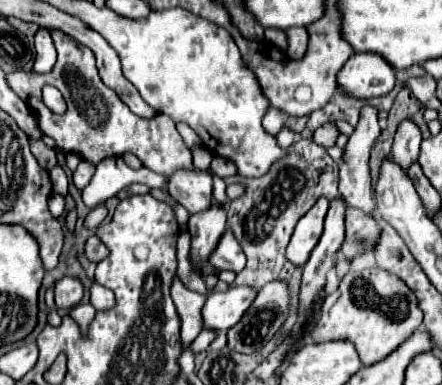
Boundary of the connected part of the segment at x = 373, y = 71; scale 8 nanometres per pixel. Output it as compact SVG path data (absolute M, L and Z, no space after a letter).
M352 54L338 72L338 88L348 98L370 100L394 88L394 70L376 54Z

